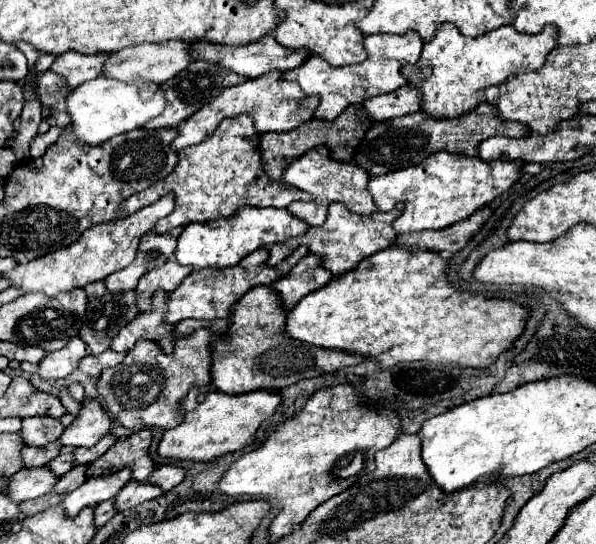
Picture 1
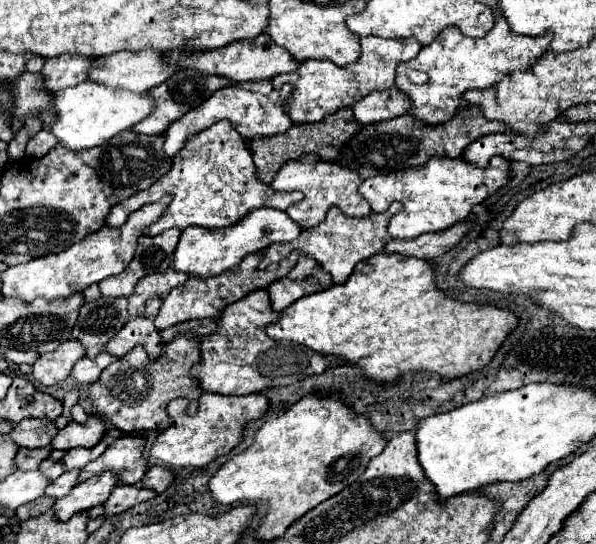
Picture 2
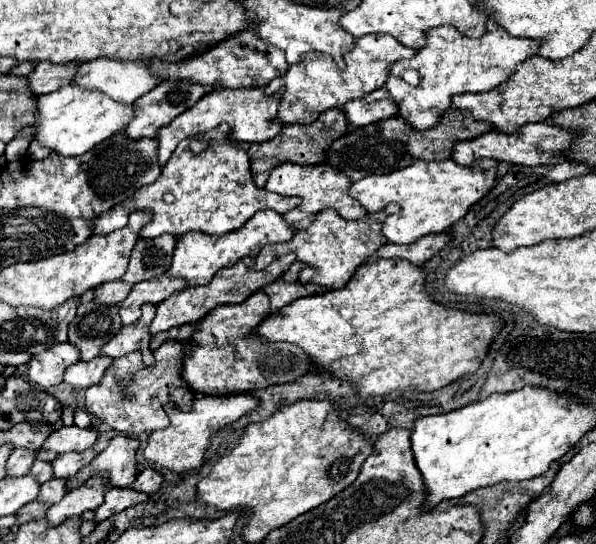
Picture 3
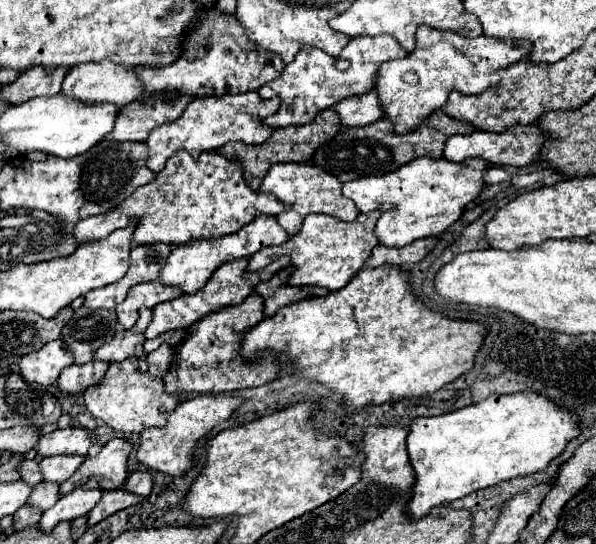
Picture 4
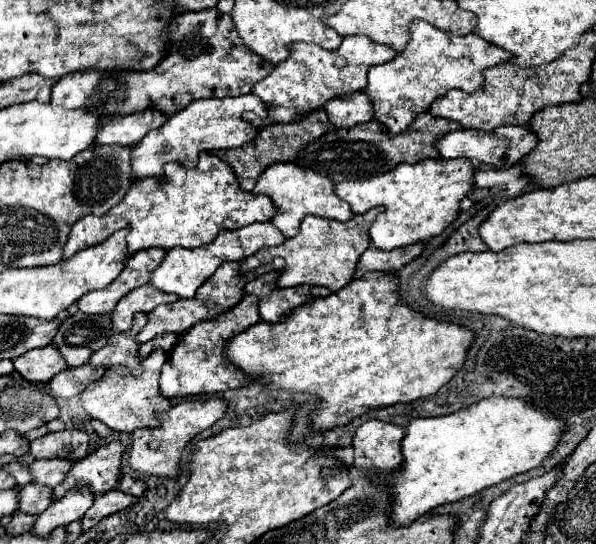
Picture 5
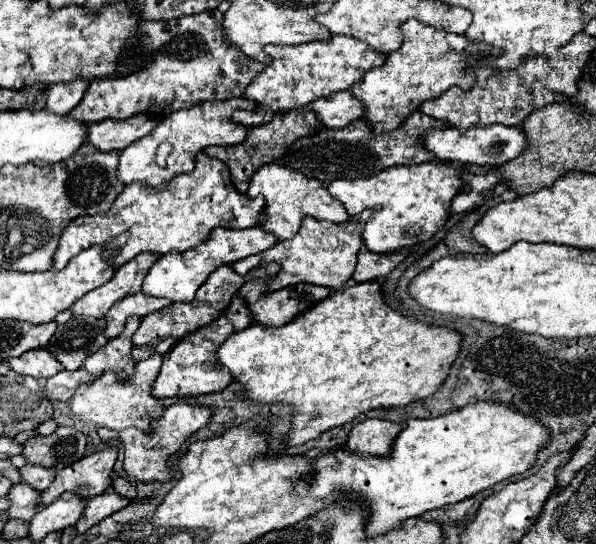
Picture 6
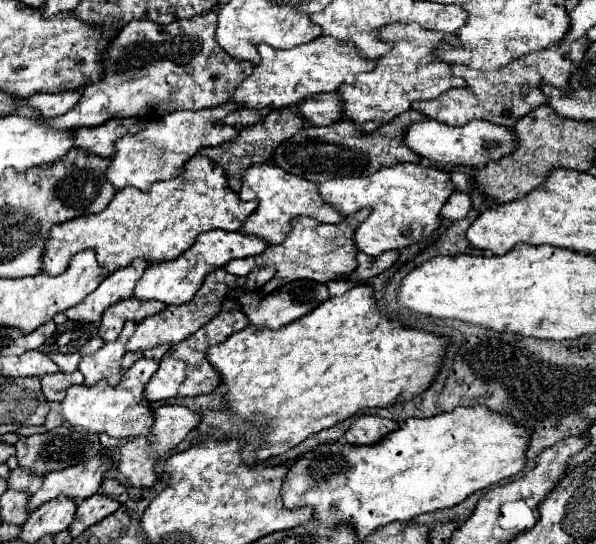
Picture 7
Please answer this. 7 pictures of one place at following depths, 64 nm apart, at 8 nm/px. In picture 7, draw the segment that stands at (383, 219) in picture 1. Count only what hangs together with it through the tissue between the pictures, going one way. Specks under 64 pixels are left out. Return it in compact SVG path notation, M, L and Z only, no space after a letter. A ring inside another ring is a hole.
M368 208L346 216L344 222L340 224L320 224L308 216L296 218L294 228L288 234L288 238L282 244L270 246L266 252L252 256L252 258L242 258L242 260L232 260L224 268L236 276L246 276L252 272L256 266L276 266L276 276L262 288L262 294L268 294L282 284L294 282L294 280L314 280L320 284L328 284L330 280L338 280L338 276L348 276L352 270L356 270L356 244L352 234L356 232L358 224L368 218Z

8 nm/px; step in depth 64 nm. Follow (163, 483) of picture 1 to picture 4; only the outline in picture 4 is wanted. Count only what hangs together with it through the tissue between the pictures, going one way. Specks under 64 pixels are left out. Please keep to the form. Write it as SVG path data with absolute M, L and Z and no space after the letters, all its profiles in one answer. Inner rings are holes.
M132 472L124 490L140 496L148 496L152 492L152 486L154 486L154 478L150 472Z

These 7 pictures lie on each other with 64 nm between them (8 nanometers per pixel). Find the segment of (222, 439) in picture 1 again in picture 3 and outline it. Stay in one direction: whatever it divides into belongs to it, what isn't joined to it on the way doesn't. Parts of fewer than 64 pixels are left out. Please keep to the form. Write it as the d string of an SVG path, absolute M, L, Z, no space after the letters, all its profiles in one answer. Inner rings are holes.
M198 394L194 398L194 404L192 404L190 412L178 410L176 414L170 416L170 426L168 428L156 430L156 432L150 434L148 446L144 450L144 458L162 466L162 468L174 470L174 472L188 472L188 470L200 468L204 464L204 454L210 446L212 436L218 434L224 426L230 426L236 420L240 420L242 416L256 410L258 404L260 404L260 400L250 396L250 394L230 394L230 396Z

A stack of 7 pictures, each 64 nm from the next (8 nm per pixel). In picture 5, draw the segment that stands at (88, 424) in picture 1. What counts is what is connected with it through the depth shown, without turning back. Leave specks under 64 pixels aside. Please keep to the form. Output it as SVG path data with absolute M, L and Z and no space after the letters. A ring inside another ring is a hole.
M60 430L50 432L42 438L36 438L30 444L30 456L40 458L66 458L82 460L88 454L88 434L84 430Z

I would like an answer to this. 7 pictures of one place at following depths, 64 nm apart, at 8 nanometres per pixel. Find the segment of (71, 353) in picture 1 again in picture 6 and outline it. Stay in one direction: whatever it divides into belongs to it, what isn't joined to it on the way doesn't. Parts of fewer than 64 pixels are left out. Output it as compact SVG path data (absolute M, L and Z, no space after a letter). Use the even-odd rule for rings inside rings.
M44 348L26 352L20 358L8 358L8 362L14 372L32 378L50 378L64 370L64 366L60 366L60 362Z

